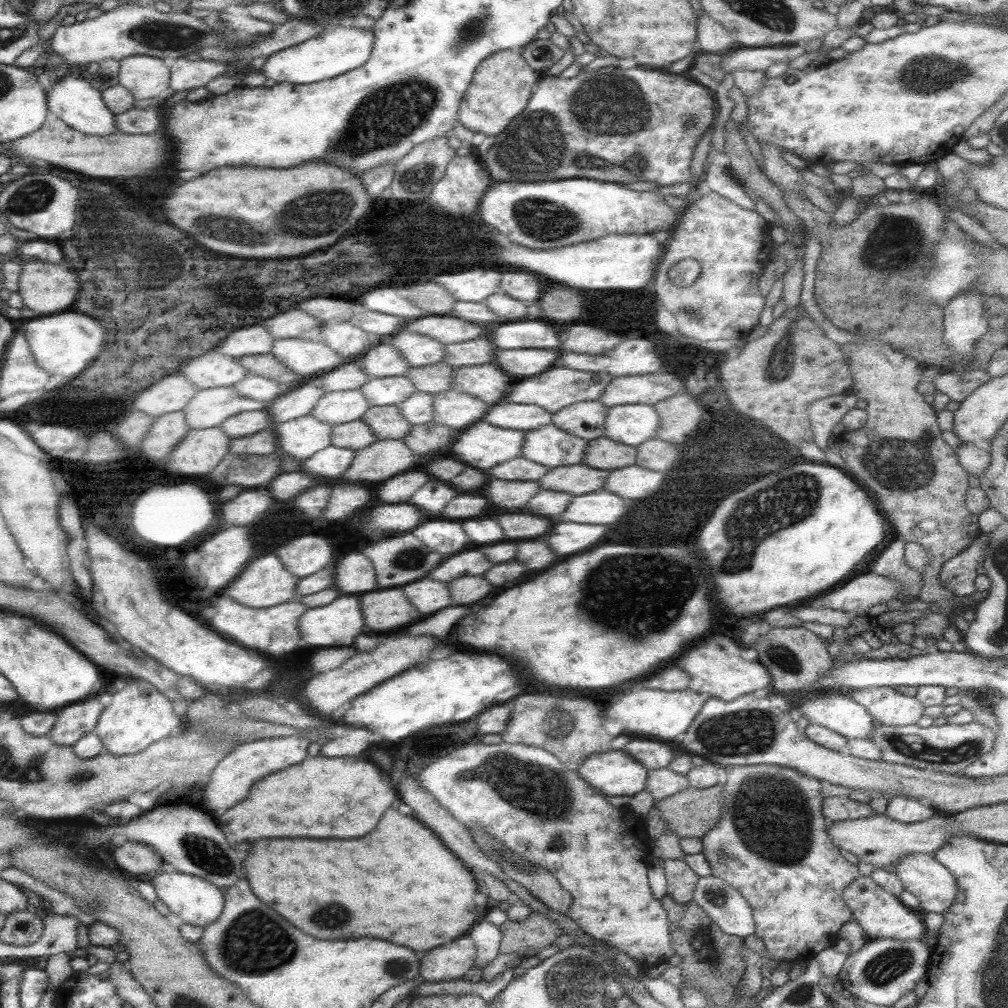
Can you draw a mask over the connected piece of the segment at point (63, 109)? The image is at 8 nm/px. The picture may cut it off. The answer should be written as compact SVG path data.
M66 75L44 88L47 100L47 110L55 114L61 122L87 136L103 137L117 133L115 115L105 108L101 100L101 92L90 83L76 75Z

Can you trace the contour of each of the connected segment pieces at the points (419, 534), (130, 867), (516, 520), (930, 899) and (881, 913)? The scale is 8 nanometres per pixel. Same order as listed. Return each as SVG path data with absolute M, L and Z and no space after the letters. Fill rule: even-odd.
M425 522L415 528L415 538L430 551L445 558L467 548L469 540L457 522Z
M123 842L121 846L112 848L113 862L129 873L129 875L141 878L143 875L155 875L162 865L158 857L148 846L135 844L135 842Z
M501 514L497 516L497 522L503 530L505 540L515 540L515 538L533 538L533 536L543 536L549 528L547 518L537 518L537 516L527 516L527 514Z
M905 854L893 865L903 890L917 898L925 913L943 914L954 904L957 885L932 854Z
M869 876L855 878L842 893L843 901L851 912L852 919L863 929L865 941L895 940L923 941L925 926L919 916L905 907L899 900L882 890Z

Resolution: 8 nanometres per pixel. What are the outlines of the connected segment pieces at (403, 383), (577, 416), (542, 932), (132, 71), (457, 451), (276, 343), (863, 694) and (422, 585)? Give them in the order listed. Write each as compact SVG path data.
M405 376L368 379L359 390L369 406L398 406L416 392Z
M596 400L574 403L552 414L551 424L583 440L603 437L607 407Z
M532 912L519 923L507 919L498 928L502 933L499 954L519 952L524 956L524 950L533 950L532 954L537 954L562 934L558 924L554 924L551 919L539 912Z
M148 55L119 60L118 84L135 100L161 97L169 92L168 61Z
M478 421L457 431L447 456L457 456L466 466L486 471L497 464L521 457L523 432L505 430Z
M285 338L285 340L273 340L269 353L287 367L289 371L295 373L298 378L305 378L310 380L311 378L318 378L321 374L333 370L333 368L341 365L341 359L339 355L335 353L331 347L328 347L323 341L318 340L317 342L311 338L300 339L297 338Z
M891 687L865 688L861 691L853 691L850 699L860 704L874 720L883 726L909 726L915 724L923 714L923 707L913 696L898 694Z
M431 578L405 584L403 594L419 614L431 614L449 606L449 586Z

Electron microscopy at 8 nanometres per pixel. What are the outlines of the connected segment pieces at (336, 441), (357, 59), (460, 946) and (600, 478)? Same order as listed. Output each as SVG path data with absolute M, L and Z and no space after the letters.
M358 419L331 426L329 445L355 451L373 444L376 439L369 426Z
M349 23L326 28L314 38L309 38L295 46L286 47L270 54L260 68L260 73L273 82L285 82L290 85L310 85L328 78L347 73L363 65L371 53L373 30L361 30Z
M467 936L457 938L423 956L418 977L423 983L457 980L474 965L475 955L475 945Z
M583 463L569 464L549 468L535 481L541 489L561 491L573 497L601 490L607 474L609 471L597 470Z

